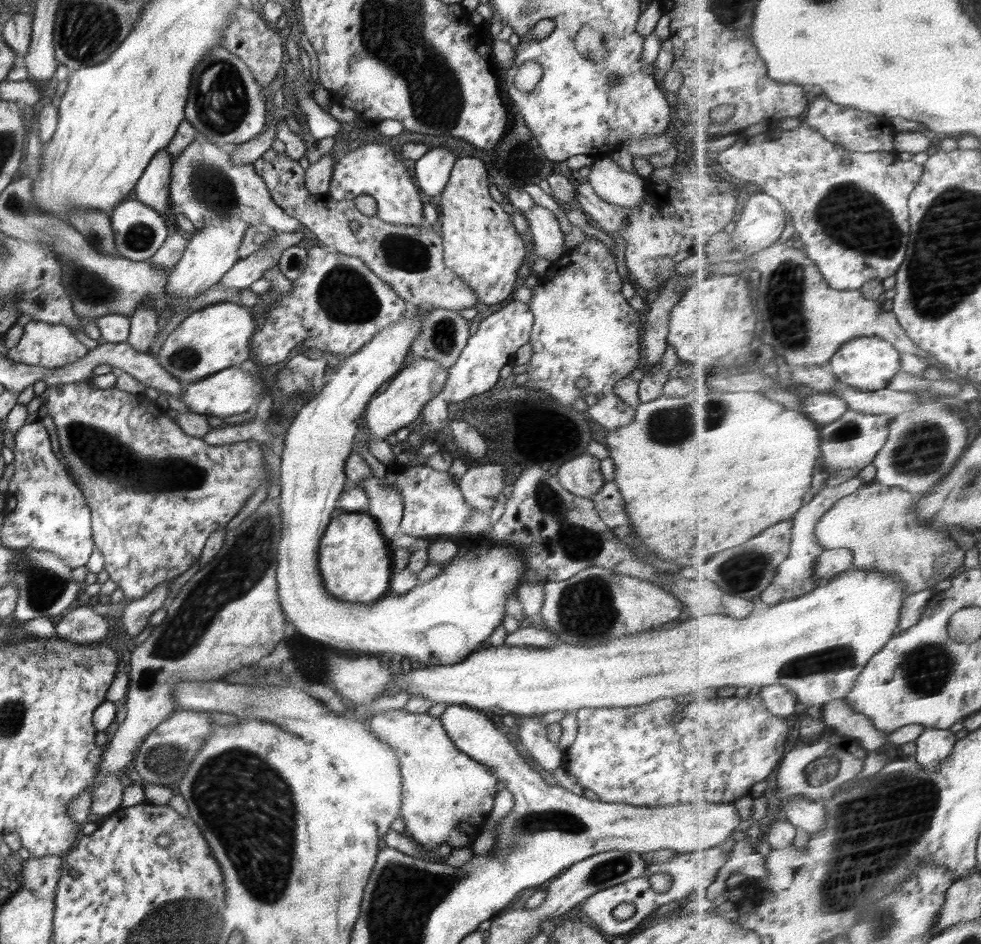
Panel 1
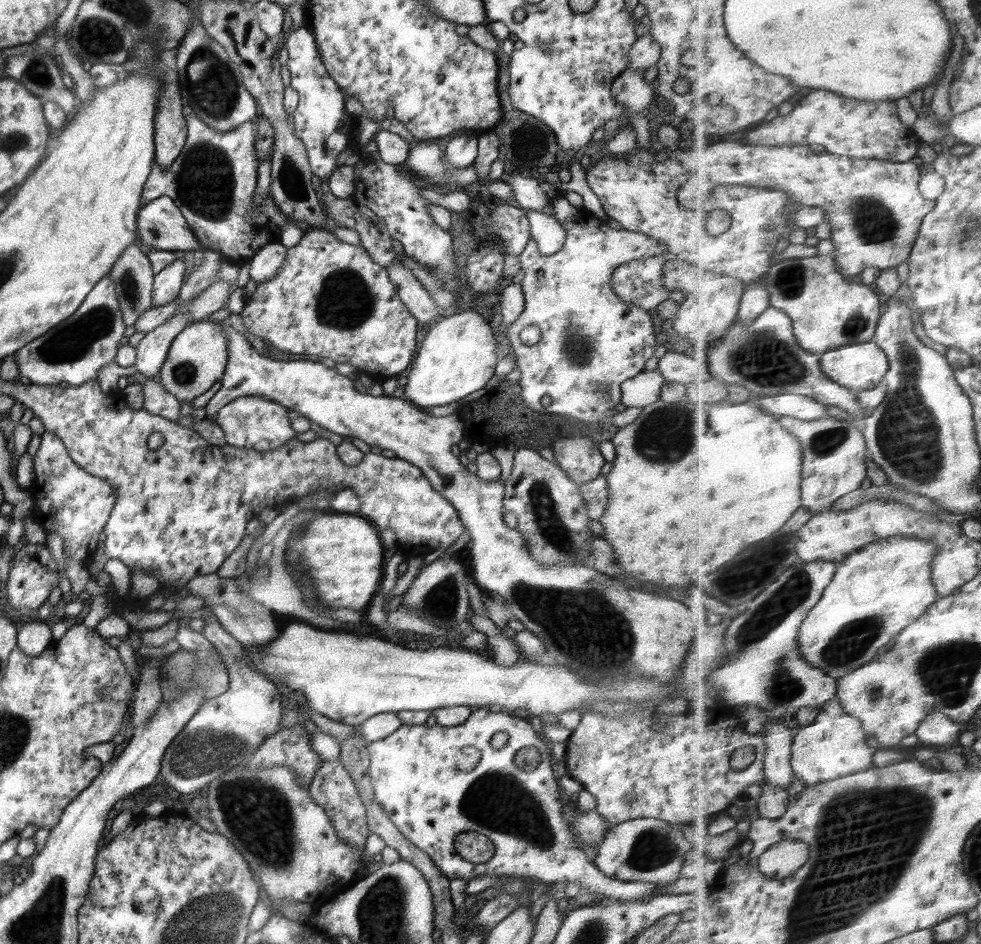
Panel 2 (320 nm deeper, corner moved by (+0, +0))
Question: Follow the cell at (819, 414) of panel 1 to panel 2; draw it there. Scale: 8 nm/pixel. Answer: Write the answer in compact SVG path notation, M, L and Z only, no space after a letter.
M796 394L764 397L760 406L778 417L794 416L800 420L820 420L827 416L827 405L814 397Z

